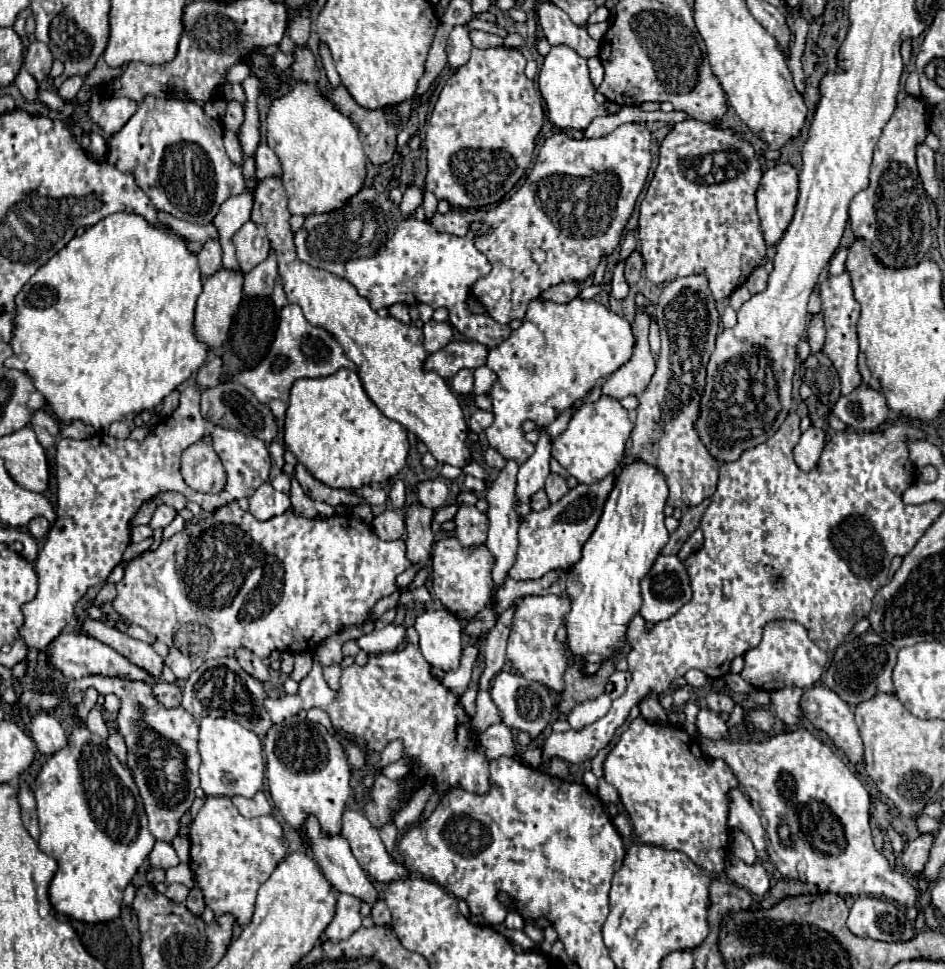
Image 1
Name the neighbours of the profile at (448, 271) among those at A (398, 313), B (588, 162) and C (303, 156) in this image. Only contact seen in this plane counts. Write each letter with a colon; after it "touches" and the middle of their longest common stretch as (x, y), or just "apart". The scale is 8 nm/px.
A: touches (399, 302)
B: touches (489, 262)
C: touches (340, 206)

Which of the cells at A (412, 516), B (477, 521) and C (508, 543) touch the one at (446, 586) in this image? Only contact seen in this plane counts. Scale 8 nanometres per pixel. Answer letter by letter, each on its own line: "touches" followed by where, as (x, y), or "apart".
A: touches (431, 550)
B: touches (466, 546)
C: touches (493, 565)

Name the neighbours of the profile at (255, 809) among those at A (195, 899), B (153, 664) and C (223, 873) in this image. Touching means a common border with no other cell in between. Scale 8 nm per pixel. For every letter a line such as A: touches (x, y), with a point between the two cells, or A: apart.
A: apart
B: apart
C: touches (242, 814)

